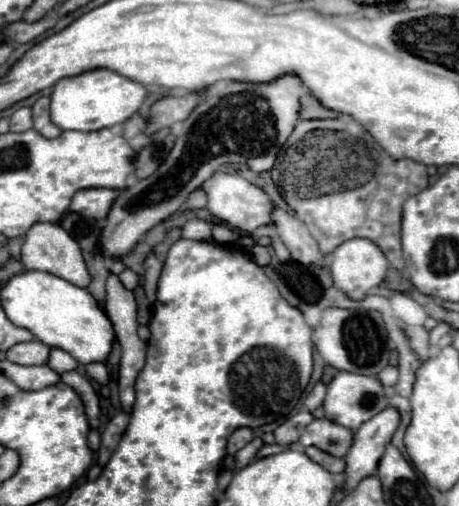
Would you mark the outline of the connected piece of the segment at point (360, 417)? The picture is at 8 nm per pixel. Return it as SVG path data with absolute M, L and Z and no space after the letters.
M339 371L331 383L327 385L327 395L323 401L323 409L325 409L325 417L333 419L333 423L341 423L341 427L349 427L349 429L357 429L361 423L369 421L371 417L375 417L379 411L389 407L389 399L385 397L383 385L379 383L377 377L369 377L369 375L353 375L347 371Z

